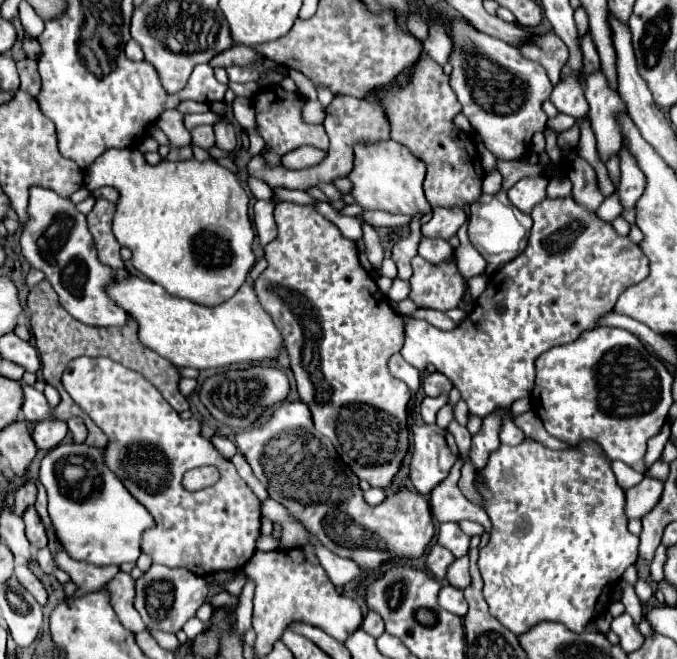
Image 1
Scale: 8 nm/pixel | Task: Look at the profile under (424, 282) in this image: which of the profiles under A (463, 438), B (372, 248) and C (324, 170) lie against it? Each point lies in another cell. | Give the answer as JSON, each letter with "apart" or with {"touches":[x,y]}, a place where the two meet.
{"A":"apart","B":"apart","C":"apart"}

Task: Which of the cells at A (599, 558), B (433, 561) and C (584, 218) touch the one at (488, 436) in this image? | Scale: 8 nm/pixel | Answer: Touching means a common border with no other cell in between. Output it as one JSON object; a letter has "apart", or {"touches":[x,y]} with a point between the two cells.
{"A":{"touches":[488,458]},"B":"apart","C":{"touches":[494,410]}}

